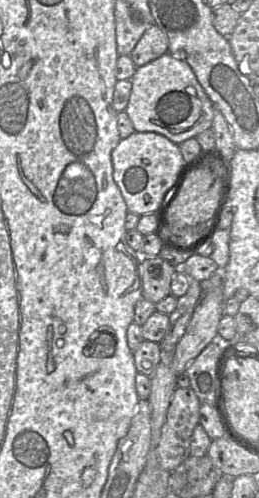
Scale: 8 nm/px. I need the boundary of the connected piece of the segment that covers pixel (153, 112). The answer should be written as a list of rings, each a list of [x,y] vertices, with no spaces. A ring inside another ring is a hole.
[[[166,53],[137,67],[131,82],[132,89],[125,112],[135,131],[156,132],[179,145],[211,128],[216,107],[185,60]]]

